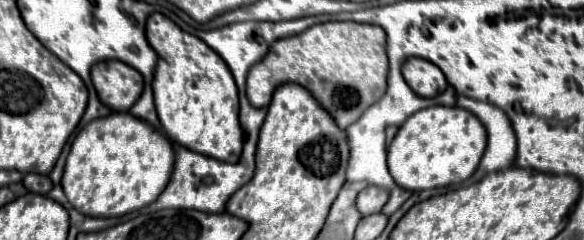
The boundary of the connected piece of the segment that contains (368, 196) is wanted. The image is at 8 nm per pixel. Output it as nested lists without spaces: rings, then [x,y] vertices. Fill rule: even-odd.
[[[366,187],[362,193],[358,193],[358,199],[356,199],[356,207],[358,211],[366,217],[366,215],[374,215],[374,213],[380,213],[382,207],[386,205],[388,201],[388,191],[382,189],[382,187]]]

